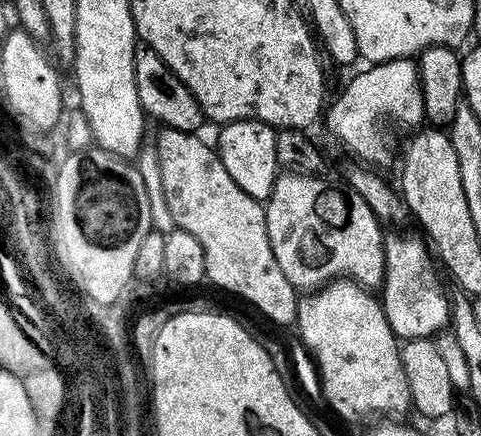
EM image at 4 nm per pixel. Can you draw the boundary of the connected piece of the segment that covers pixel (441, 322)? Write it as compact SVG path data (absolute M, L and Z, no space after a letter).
M390 232L386 236L385 279L379 286L379 300L387 315L387 323L391 323L393 334L405 341L436 338L451 321L451 297L441 286L442 274L435 264L434 254L430 246L414 233Z

